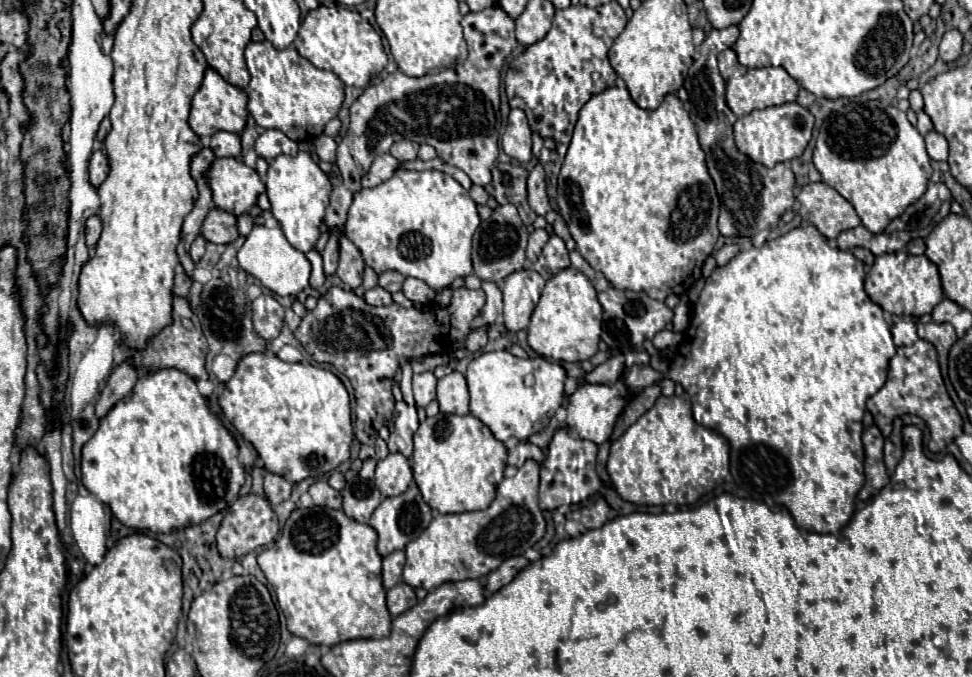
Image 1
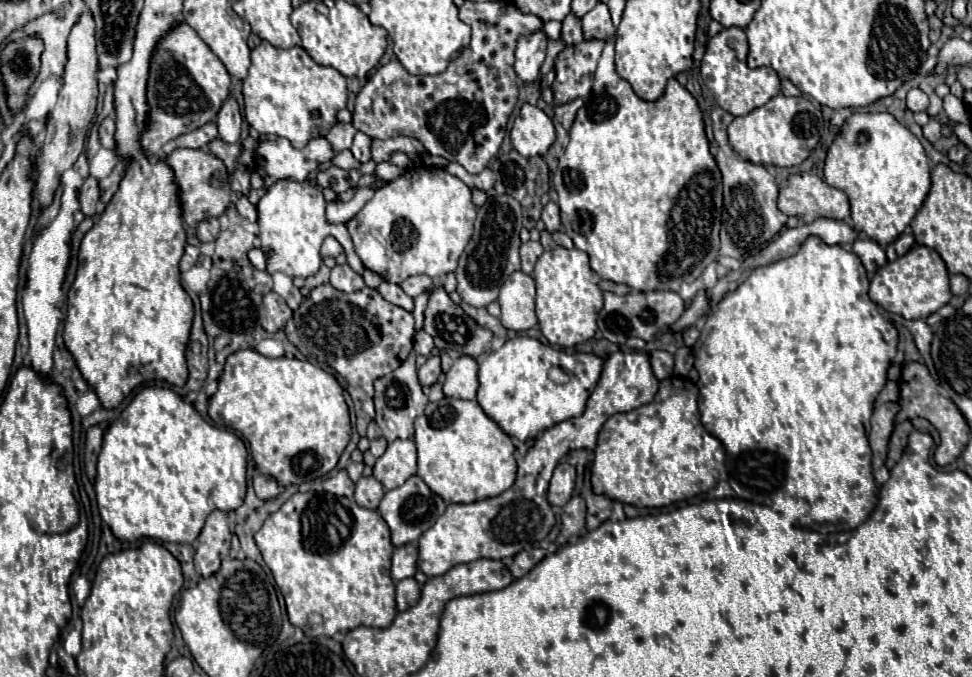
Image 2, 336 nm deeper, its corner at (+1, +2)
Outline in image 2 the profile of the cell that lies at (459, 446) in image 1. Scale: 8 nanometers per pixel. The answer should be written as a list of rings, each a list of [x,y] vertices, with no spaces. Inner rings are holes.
[[[442,398],[438,402],[430,402],[422,416],[414,420],[414,442],[418,448],[418,476],[426,482],[426,486],[438,494],[446,504],[472,504],[478,500],[494,498],[508,490],[516,480],[516,458],[514,444],[502,428],[490,420],[476,400],[458,400],[458,398]]]

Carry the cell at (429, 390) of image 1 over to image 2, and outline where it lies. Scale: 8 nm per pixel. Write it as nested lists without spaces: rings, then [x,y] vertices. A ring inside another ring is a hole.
[[[428,356],[424,366],[418,368],[418,378],[422,384],[434,384],[440,374],[442,374],[442,370],[440,370],[440,358],[438,356]]]

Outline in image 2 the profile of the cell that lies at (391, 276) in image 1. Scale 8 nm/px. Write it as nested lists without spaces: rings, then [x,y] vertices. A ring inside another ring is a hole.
[[[410,276],[410,278],[406,278],[406,280],[400,284],[400,288],[402,288],[408,296],[412,296],[412,298],[420,296],[420,294],[426,292],[430,286],[432,286],[432,278],[428,278],[428,276]]]

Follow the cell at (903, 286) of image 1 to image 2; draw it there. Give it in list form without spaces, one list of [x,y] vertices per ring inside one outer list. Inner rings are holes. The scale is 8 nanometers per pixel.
[[[912,246],[904,256],[876,270],[870,282],[870,298],[884,310],[894,312],[906,320],[928,318],[940,306],[948,304],[948,300],[952,298],[948,278],[950,274],[946,270],[946,264],[936,250],[928,246]]]

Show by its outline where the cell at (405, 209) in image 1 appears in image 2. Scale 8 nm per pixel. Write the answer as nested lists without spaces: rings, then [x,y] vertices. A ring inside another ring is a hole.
[[[420,166],[406,170],[400,178],[376,190],[372,200],[368,200],[364,208],[346,226],[352,236],[356,254],[360,256],[364,266],[380,274],[386,282],[400,284],[408,276],[416,274],[426,274],[430,278],[444,278],[448,272],[454,272],[460,254],[470,242],[474,220],[476,220],[476,208],[472,204],[470,188],[456,176],[444,172],[442,168]]]

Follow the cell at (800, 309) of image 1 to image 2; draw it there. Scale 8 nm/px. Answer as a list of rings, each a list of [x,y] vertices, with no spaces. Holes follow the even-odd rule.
[[[810,236],[800,250],[794,256],[782,258],[778,262],[772,262],[768,266],[758,266],[752,270],[752,274],[734,290],[728,292],[706,316],[704,320],[704,332],[692,346],[694,352],[694,368],[698,370],[698,408],[704,428],[716,436],[728,454],[728,468],[732,470],[730,486],[738,494],[738,498],[754,504],[766,504],[772,506],[776,512],[780,512],[784,518],[788,518],[798,528],[808,528],[820,534],[830,532],[842,532],[842,530],[854,530],[864,520],[870,518],[874,506],[876,506],[876,484],[870,468],[872,450],[868,446],[866,428],[868,420],[872,416],[874,400],[878,392],[886,384],[886,372],[891,366],[898,345],[898,332],[893,324],[882,318],[879,307],[869,298],[870,280],[866,276],[866,270],[860,262],[860,258],[854,252],[846,252],[842,246],[828,246],[820,238]]]

